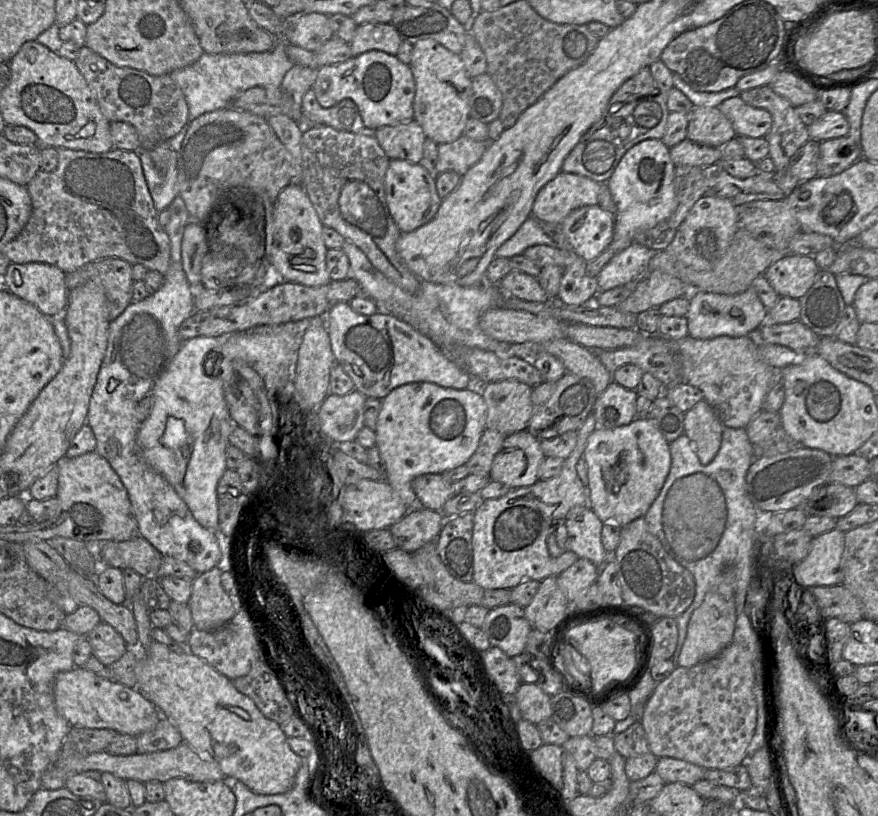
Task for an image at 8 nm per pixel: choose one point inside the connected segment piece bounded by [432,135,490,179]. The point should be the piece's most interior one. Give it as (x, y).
(459, 156)

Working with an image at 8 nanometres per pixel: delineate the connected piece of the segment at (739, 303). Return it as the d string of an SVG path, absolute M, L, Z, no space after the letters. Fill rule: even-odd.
M749 287L736 295L725 295L694 290L689 296L687 319L688 335L695 339L712 339L719 336L753 336L767 322L768 310L756 291Z

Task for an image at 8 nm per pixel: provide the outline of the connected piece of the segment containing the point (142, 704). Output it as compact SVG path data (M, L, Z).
M74 667L56 676L54 700L57 711L72 727L109 729L135 737L152 731L163 717L138 688L105 679L85 667Z

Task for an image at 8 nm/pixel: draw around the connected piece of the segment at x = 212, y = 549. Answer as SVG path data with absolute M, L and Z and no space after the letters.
M176 196L167 208L169 222L164 228L170 242L169 267L164 275L162 287L139 302L131 302L108 328L107 348L102 360L96 383L88 406L86 423L91 427L95 438L95 451L105 458L120 478L128 492L138 526L138 535L145 538L162 555L171 556L186 562L198 574L216 567L221 561L221 541L218 531L213 532L199 524L193 517L184 500L174 488L145 460L137 444L137 434L142 423L136 418L136 404L150 394L162 373L169 367L183 342L178 329L194 311L192 286L188 283L181 260L183 232L190 222L190 216L180 196Z

